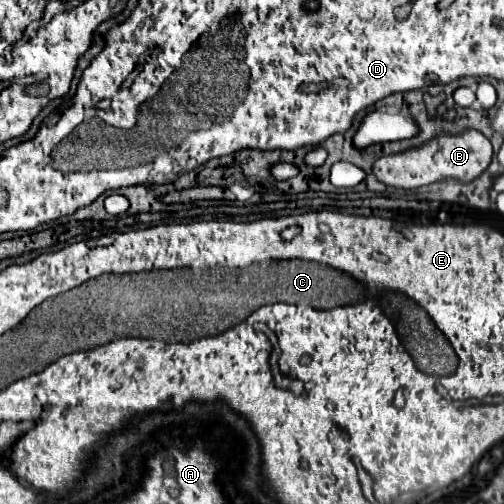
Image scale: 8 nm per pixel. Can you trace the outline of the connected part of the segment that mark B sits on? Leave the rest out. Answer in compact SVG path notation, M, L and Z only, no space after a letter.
M466 130L460 136L438 136L424 144L422 148L406 150L402 154L392 154L392 156L382 156L374 162L372 174L394 188L410 190L410 188L420 188L426 184L434 184L440 180L456 180L456 182L472 182L476 180L490 164L492 160L492 144L490 140L478 132L478 130Z

